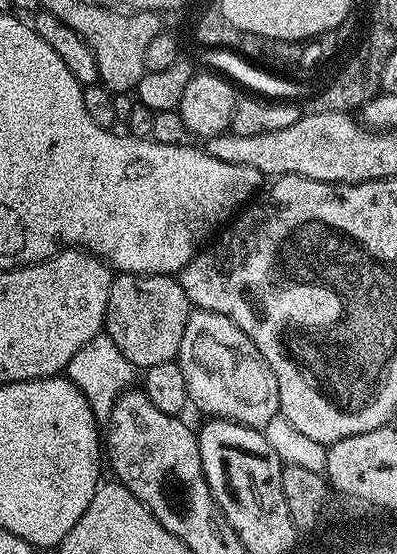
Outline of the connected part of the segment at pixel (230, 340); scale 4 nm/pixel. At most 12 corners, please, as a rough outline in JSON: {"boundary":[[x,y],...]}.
{"boundary":[[192,309],[177,359],[192,407],[262,428],[273,368],[233,320]]}

